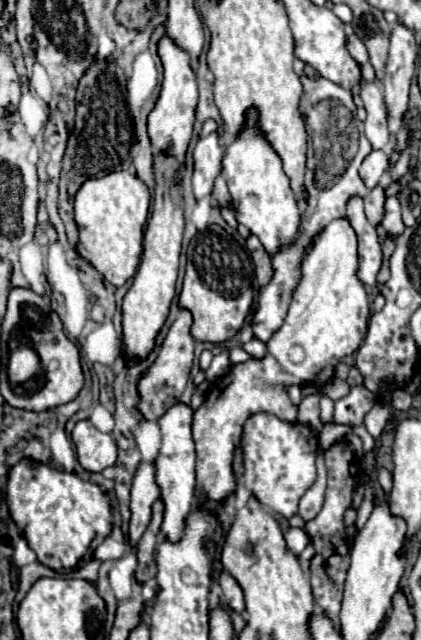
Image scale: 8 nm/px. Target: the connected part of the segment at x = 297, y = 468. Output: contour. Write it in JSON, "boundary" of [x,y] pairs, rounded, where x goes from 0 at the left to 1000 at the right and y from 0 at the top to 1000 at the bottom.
{"boundary":[[[599,648],[580,664],[575,714],[580,736],[570,755],[637,795],[689,811],[708,798],[708,783],[751,752],[755,680],[713,661],[679,661],[651,648]]]}

